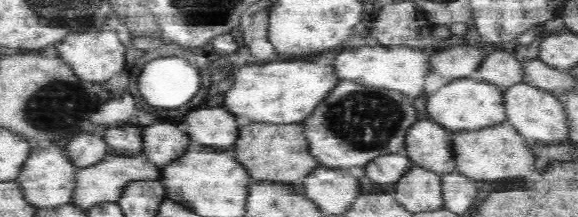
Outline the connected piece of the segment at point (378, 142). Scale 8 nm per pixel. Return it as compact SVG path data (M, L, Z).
M342 80L303 124L311 142L311 152L319 158L320 165L350 168L370 164L386 153L403 151L406 135L417 121L418 111L410 97L358 81Z

